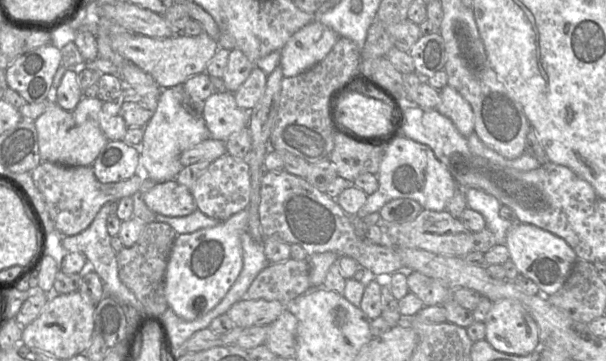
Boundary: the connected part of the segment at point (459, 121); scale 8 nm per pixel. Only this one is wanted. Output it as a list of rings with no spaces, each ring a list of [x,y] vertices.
[[[450,85],[440,91],[440,103],[436,110],[448,117],[461,135],[468,138],[474,132],[474,113],[470,103]]]

